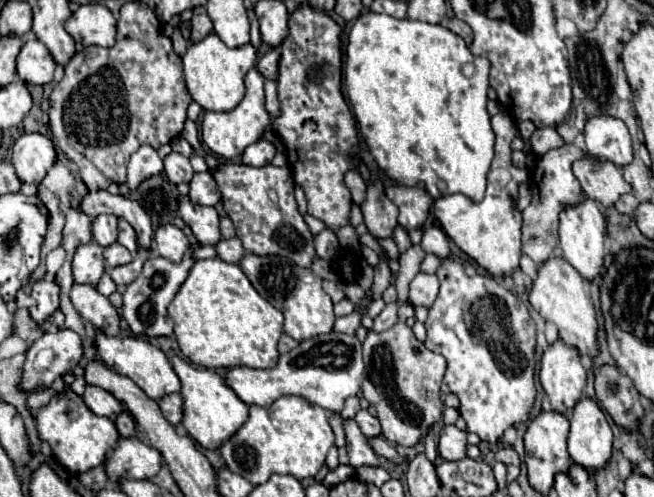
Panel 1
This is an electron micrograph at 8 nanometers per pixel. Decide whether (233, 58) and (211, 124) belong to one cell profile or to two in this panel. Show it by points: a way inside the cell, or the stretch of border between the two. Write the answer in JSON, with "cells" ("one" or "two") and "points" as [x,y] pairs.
{"cells":"two","points":[[203,113],[206,111],[228,112],[235,109],[242,102],[246,92],[246,75],[250,69],[255,68]]}

